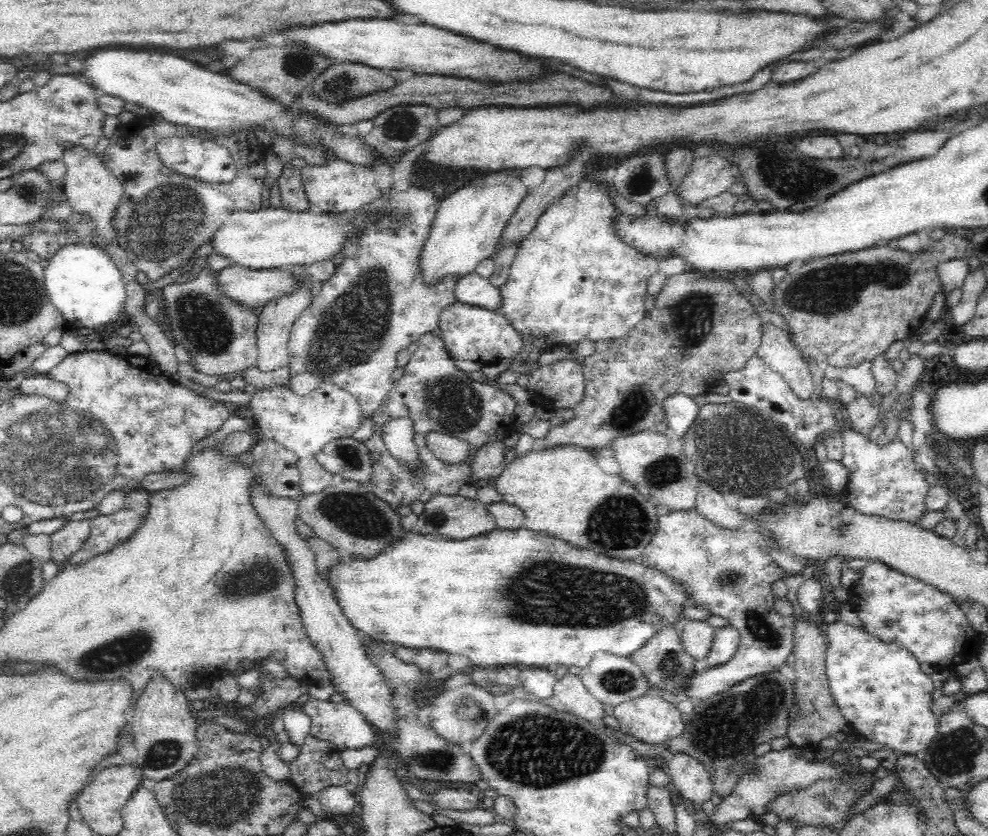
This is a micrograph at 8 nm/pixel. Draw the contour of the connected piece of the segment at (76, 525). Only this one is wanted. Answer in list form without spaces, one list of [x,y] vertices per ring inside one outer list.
[[[90,520],[61,524],[59,530],[50,533],[52,540],[52,561],[60,564],[70,561],[83,548],[92,530]]]

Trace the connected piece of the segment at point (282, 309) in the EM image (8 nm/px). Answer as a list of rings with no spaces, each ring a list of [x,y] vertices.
[[[290,264],[282,268],[288,271],[294,277],[296,288],[284,296],[272,298],[268,300],[262,308],[262,312],[258,315],[258,323],[256,323],[256,344],[257,344],[257,364],[256,367],[262,371],[272,371],[278,368],[289,366],[291,361],[290,351],[288,350],[288,341],[291,328],[304,313],[304,310],[310,306],[312,300],[312,278],[308,269],[308,265]]]

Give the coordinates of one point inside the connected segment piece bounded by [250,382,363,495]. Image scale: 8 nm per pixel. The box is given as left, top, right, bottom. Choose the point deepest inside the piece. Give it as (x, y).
(303, 424)

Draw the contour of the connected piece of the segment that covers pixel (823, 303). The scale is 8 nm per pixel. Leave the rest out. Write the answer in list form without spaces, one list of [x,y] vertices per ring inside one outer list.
[[[950,230],[946,238],[934,241],[933,247],[922,249],[918,254],[911,255],[900,248],[892,250],[892,248],[886,248],[886,245],[882,244],[882,248],[870,247],[868,250],[860,250],[860,252],[836,254],[836,256],[828,256],[828,258],[812,258],[806,261],[795,272],[792,272],[792,274],[787,274],[780,280],[780,284],[774,286],[772,300],[774,300],[776,308],[778,308],[778,314],[784,316],[784,320],[788,324],[788,332],[792,336],[791,343],[795,344],[795,347],[800,349],[806,358],[814,360],[814,362],[822,366],[856,367],[864,361],[873,361],[875,356],[888,353],[888,350],[890,350],[889,346],[893,342],[896,342],[896,340],[906,339],[908,336],[912,336],[923,330],[927,324],[926,313],[930,309],[935,296],[941,290],[936,266],[947,260],[964,257],[967,243],[968,239],[960,234],[956,234],[954,230]]]

